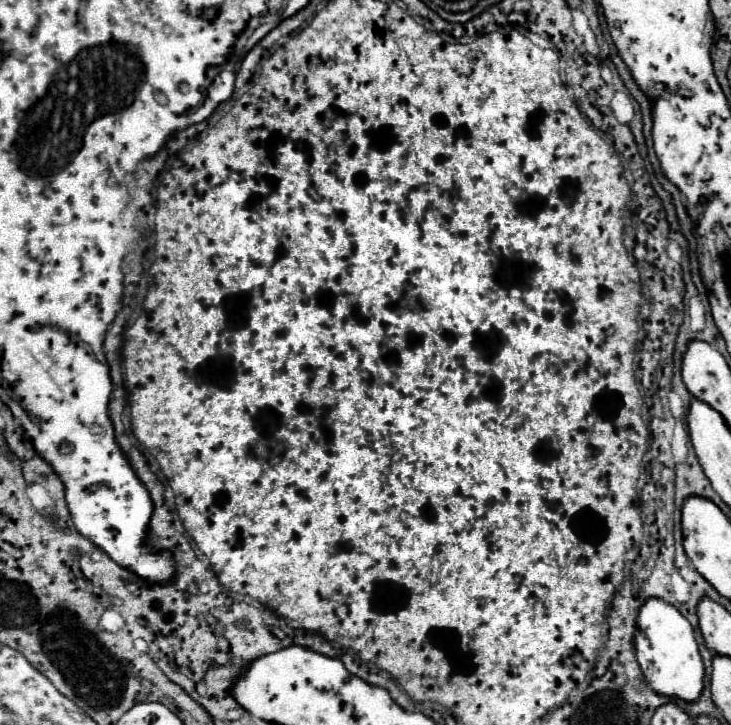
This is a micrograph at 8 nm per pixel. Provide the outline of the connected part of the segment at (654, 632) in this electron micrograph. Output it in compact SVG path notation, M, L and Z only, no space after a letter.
M649 598L639 608L637 632L633 636L633 644L641 672L655 692L663 696L677 696L687 702L699 698L705 678L703 660L689 620L675 606L671 606L661 598Z

